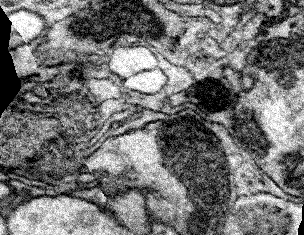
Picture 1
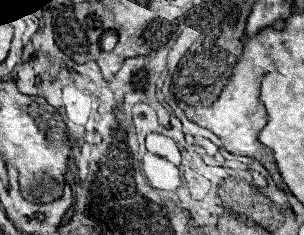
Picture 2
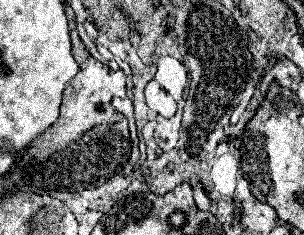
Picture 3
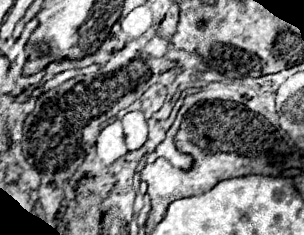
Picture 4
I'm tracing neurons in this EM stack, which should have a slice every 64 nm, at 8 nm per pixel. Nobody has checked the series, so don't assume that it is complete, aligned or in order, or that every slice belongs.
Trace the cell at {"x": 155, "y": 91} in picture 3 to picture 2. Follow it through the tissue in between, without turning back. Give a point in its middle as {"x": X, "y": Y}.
{"x": 165, "y": 147}

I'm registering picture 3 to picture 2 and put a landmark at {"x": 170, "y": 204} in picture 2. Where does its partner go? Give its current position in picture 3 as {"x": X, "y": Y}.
{"x": 182, "y": 46}

